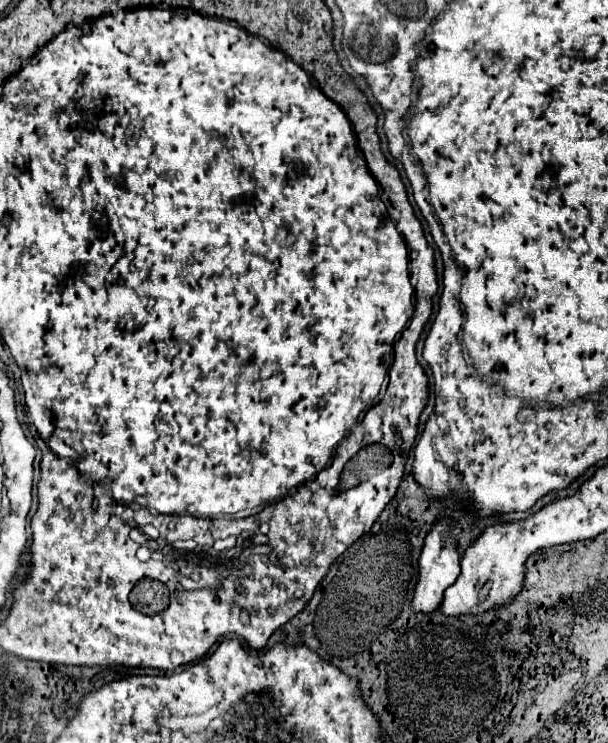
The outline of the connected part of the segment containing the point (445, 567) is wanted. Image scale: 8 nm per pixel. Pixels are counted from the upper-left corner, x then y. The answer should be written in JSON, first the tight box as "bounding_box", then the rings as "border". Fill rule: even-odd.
{"bounding_box":[411,520,461,614],"border":[[[441,520],[435,524],[433,532],[425,538],[425,548],[419,558],[419,578],[417,578],[415,594],[413,594],[413,602],[411,602],[413,612],[421,612],[421,614],[435,612],[443,602],[445,588],[449,588],[457,580],[459,572],[461,572],[461,568],[459,568],[459,554],[455,550],[455,538],[453,538],[453,534],[449,534],[449,522]]]}

